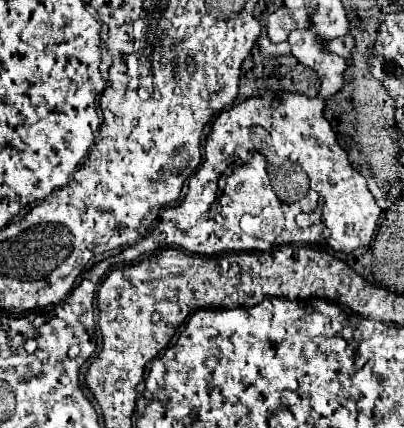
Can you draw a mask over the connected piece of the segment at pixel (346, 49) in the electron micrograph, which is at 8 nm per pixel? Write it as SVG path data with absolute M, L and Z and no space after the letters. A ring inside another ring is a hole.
M344 36L344 38L332 38L328 42L324 42L324 50L338 54L342 58L348 58L352 54L354 48L354 38L352 36Z

